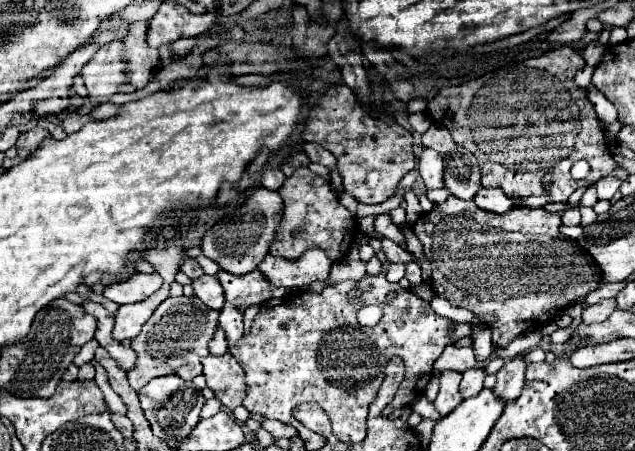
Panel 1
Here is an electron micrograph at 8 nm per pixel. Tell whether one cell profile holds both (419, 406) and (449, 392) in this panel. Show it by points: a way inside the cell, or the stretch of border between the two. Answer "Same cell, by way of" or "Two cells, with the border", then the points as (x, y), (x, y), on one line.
Two cells, with the border (434, 401), (435, 408), (442, 417)

